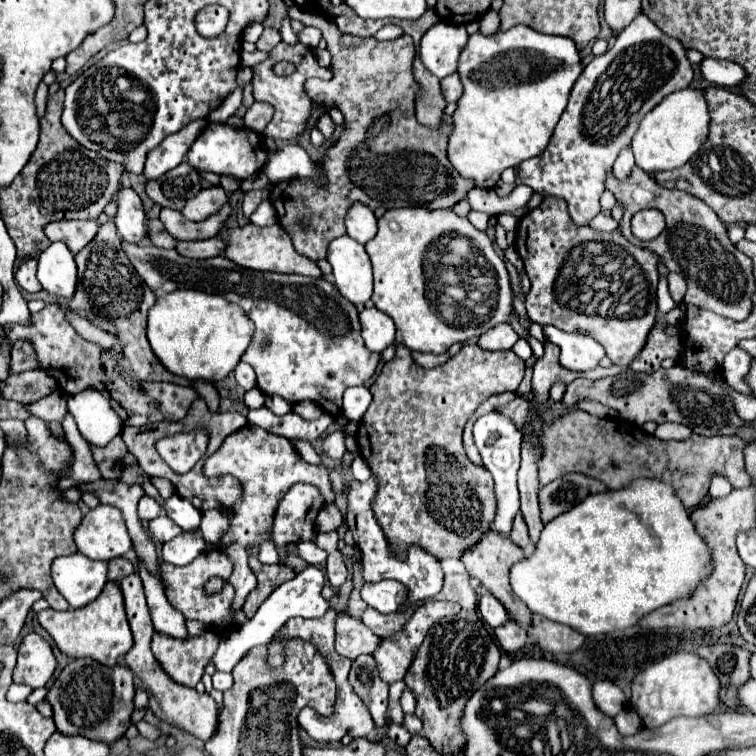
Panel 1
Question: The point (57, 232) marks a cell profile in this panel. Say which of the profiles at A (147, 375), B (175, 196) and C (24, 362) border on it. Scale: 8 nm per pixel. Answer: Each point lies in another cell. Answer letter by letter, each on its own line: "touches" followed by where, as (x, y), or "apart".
A: touches (91, 240)
B: apart
C: apart

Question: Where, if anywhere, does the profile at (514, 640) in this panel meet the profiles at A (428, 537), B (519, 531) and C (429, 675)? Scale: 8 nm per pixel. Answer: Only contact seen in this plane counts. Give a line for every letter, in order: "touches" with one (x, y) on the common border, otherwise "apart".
A: apart
B: apart
C: touches (498, 646)

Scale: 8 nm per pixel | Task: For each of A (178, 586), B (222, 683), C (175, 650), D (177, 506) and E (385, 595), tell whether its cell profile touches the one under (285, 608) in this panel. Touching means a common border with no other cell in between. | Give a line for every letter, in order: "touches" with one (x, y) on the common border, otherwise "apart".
A: touches (234, 625)
B: touches (224, 671)
C: touches (216, 649)
D: apart
E: apart

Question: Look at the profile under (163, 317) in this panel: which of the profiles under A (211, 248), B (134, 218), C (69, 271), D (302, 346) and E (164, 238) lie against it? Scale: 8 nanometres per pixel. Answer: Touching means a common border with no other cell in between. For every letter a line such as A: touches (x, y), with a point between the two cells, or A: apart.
A: apart
B: apart
C: apart
D: touches (227, 301)
E: apart

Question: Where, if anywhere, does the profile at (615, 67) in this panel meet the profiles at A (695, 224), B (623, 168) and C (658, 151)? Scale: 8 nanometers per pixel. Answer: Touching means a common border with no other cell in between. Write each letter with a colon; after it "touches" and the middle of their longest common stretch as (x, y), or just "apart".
A: touches (606, 179)
B: touches (617, 157)
C: touches (652, 109)

